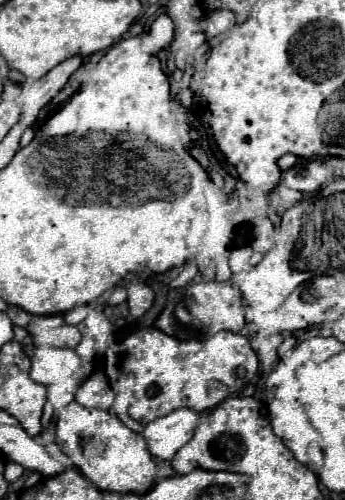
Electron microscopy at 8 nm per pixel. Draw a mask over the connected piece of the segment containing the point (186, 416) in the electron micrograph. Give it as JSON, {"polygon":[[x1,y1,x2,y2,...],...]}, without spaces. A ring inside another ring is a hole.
{"polygon":[[173,410,173,414,165,414,149,424,145,424,143,436,147,440,149,452,157,458,171,460,173,454,193,438,199,422,199,414,195,410]]}

